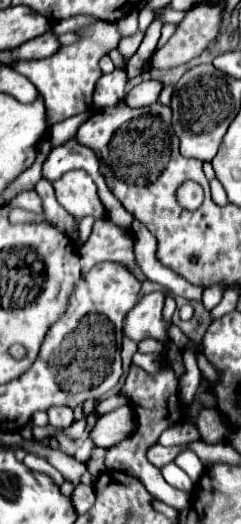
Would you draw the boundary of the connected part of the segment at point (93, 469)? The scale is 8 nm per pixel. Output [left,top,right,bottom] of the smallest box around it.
[88,449,106,477]

